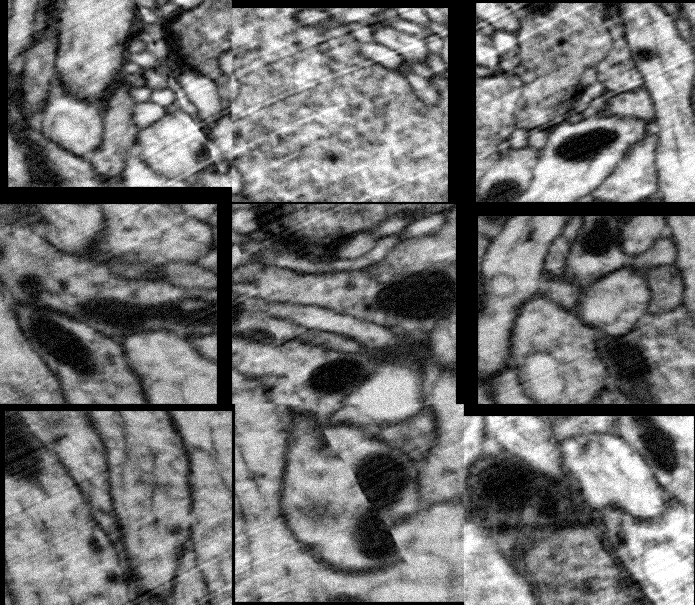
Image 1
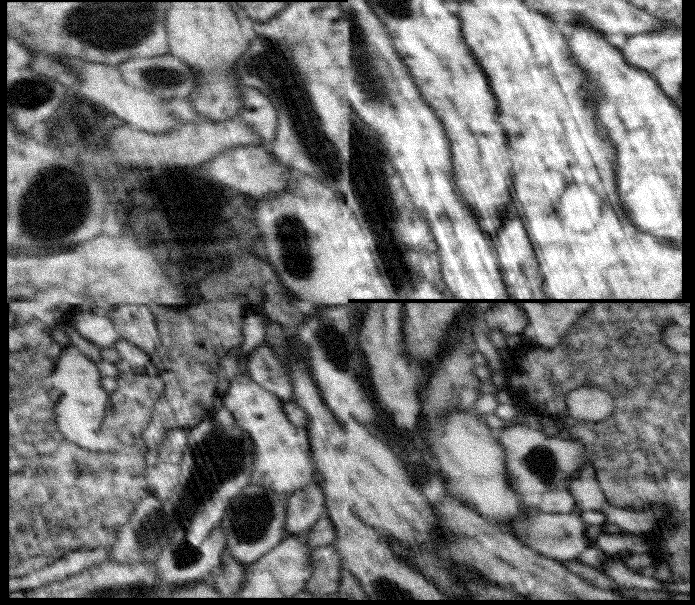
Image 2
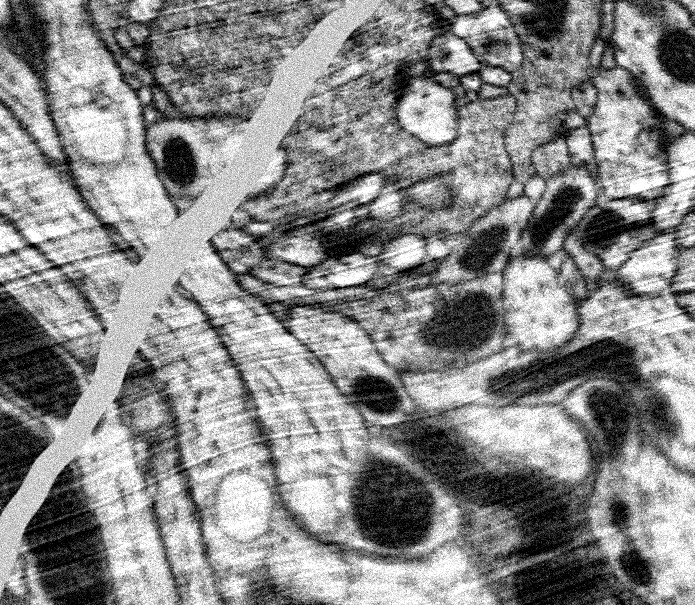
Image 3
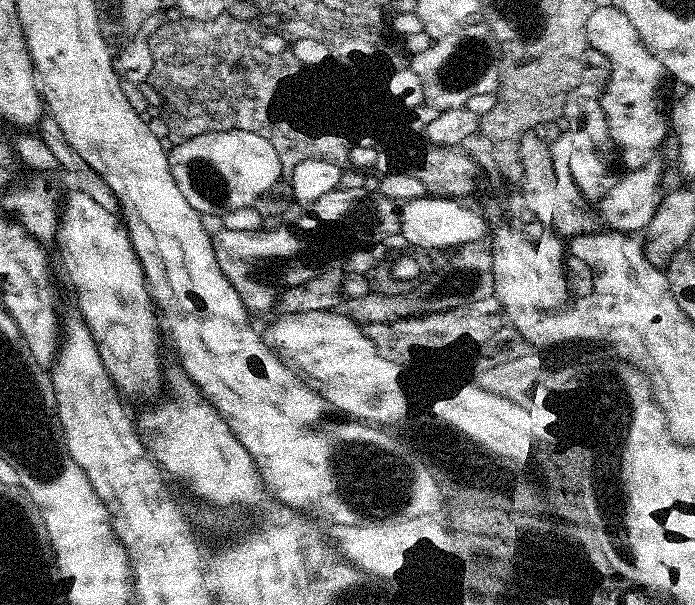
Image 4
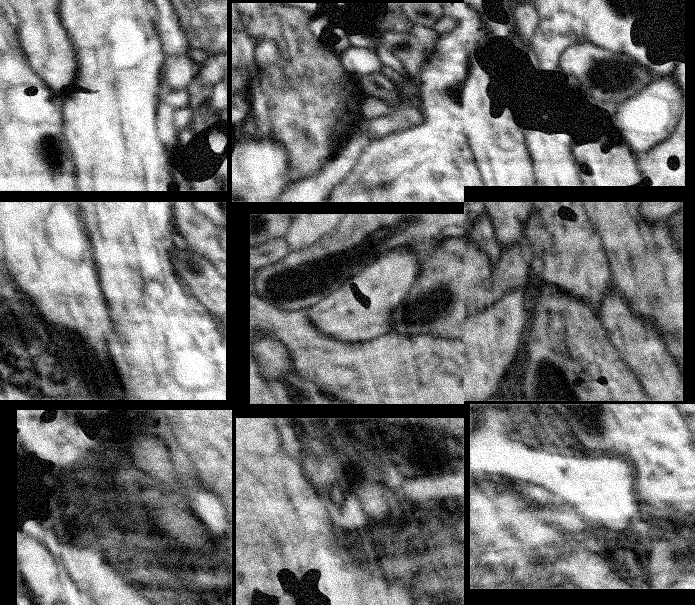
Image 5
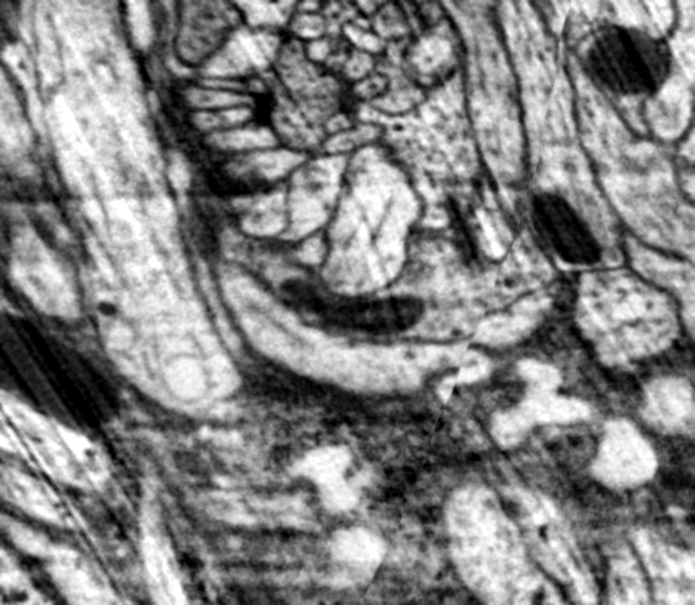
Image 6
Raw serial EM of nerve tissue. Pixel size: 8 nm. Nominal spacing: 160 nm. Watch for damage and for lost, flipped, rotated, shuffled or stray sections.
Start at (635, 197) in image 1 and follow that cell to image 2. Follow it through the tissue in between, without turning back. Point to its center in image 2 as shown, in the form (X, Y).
(284, 461)

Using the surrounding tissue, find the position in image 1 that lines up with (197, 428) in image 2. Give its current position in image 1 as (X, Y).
(553, 134)

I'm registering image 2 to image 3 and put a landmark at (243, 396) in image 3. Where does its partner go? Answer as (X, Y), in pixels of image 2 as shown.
(570, 109)

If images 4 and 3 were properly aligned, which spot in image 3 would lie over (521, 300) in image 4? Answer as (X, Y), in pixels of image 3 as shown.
(523, 283)

